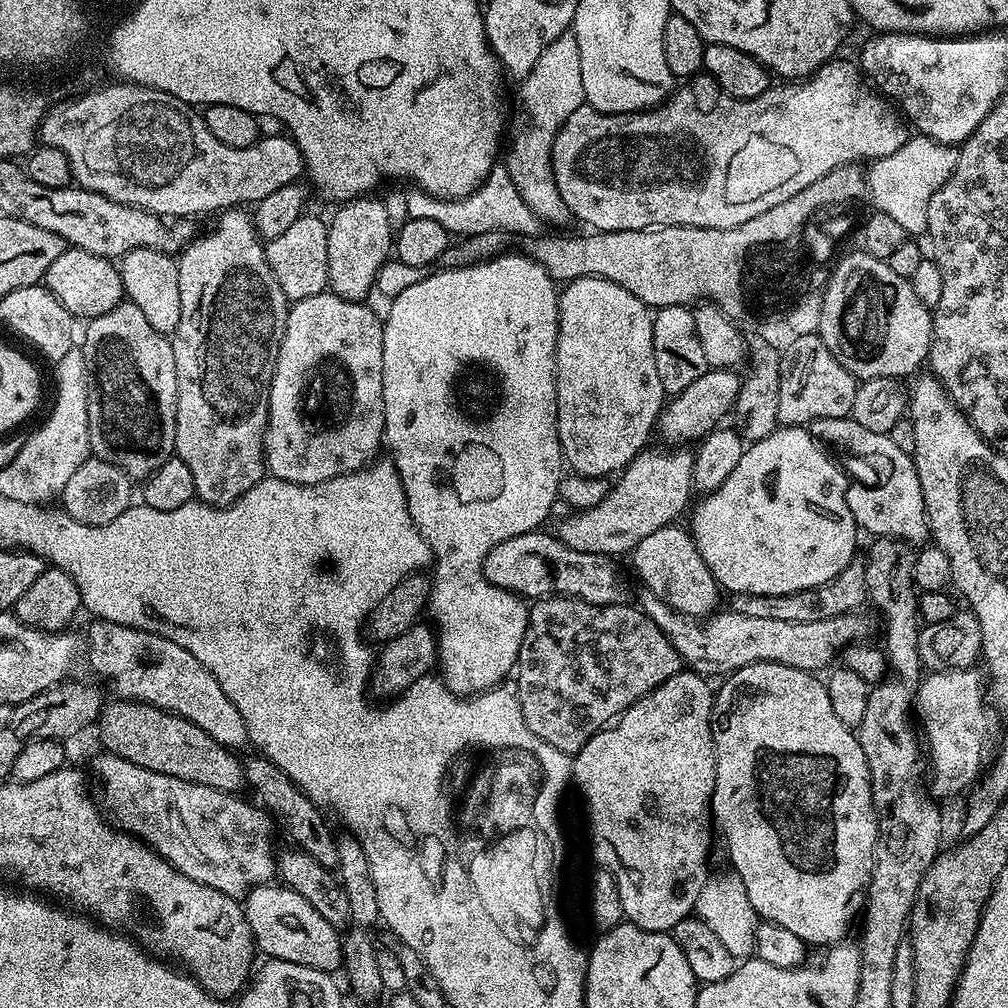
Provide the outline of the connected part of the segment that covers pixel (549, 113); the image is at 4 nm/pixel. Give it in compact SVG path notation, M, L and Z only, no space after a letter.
M571 30L554 38L554 42L542 50L542 58L534 62L534 70L530 70L525 80L519 81L518 88L524 121L517 126L516 137L508 148L508 173L514 178L514 186L518 186L518 194L522 194L522 202L534 210L538 219L548 226L564 224L571 221L573 215L566 202L562 202L562 194L558 194L558 186L552 177L550 149L566 118L586 102L582 90L582 58Z

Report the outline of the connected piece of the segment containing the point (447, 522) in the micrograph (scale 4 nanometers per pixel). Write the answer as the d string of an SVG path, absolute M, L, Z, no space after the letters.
M512 250L503 256L495 256L492 260L487 260L481 264L474 266L466 266L465 268L455 268L454 270L446 270L445 272L433 271L422 282L414 282L414 286L410 286L406 290L402 290L402 294L391 297L388 308L388 316L384 320L384 349L382 350L382 402L384 403L384 438L383 443L386 448L389 448L390 459L395 464L398 474L400 475L400 485L406 494L406 506L410 510L410 518L414 518L416 529L422 534L422 538L426 538L426 542L432 551L434 561L434 569L436 568L436 576L431 577L432 582L432 598L430 601L430 616L436 619L434 623L435 631L438 633L438 672L442 677L445 686L457 696L467 698L484 692L488 688L495 688L509 679L510 673L515 669L516 659L520 653L522 646L522 638L526 634L526 626L528 625L528 610L529 605L525 603L521 597L515 592L507 592L493 584L484 577L484 559L486 554L490 554L490 550L494 550L494 546L498 546L498 542L502 542L506 538L514 538L518 534L526 534L527 532L535 532L541 527L540 524L552 512L552 507L558 504L560 495L560 482L562 479L562 453L560 450L560 439L558 438L558 430L556 429L556 343L558 342L558 318L560 311L558 310L558 295L557 281L550 278L550 274L546 274L546 270L542 270L542 266L538 262L534 262L521 254L519 251Z

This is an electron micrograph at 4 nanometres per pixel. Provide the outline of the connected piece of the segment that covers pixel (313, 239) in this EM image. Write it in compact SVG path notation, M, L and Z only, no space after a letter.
M303 215L287 228L279 238L267 241L264 253L268 259L270 270L274 270L274 278L278 278L278 286L282 286L282 294L295 302L302 298L314 298L314 294L322 294L328 288L328 263L326 255L327 223L321 218Z

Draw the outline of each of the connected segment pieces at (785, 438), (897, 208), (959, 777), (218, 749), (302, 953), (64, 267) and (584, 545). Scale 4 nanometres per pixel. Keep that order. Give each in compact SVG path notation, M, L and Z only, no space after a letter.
M777 427L776 431L771 432L766 438L751 441L745 447L738 466L734 466L734 470L730 473L730 478L726 478L726 482L722 482L722 486L718 486L718 490L707 493L701 499L704 501L696 509L694 509L695 507L691 509L691 512L693 511L692 526L690 525L692 540L697 546L698 554L701 555L702 561L709 568L710 574L713 575L719 587L725 593L728 591L728 594L745 592L746 594L758 594L759 596L785 596L802 590L810 590L811 588L828 584L836 576L842 574L848 564L857 559L856 536L858 537L858 529L854 522L854 514L850 514L850 506L846 506L846 490L850 480L843 467L837 461L835 464L824 452L827 452L825 445L814 439L808 433L807 427Z
M909 135L906 143L894 150L894 154L883 156L867 169L867 199L872 200L871 207L882 214L890 214L894 222L899 222L908 231L909 237L923 237L928 231L926 213L930 210L930 198L934 198L946 178L954 174L959 157L959 147L939 144L929 136Z
M975 667L936 670L921 679L917 690L914 712L920 715L918 728L930 761L930 788L937 797L971 789L998 740L997 717L986 699L986 680L976 671Z
M113 699L113 704L103 705L98 729L103 747L134 766L154 770L158 774L170 774L182 778L187 784L210 786L233 794L244 788L244 765L235 751L222 747L206 730L194 726L186 718L152 704L143 704L137 700Z
M280 882L260 884L243 901L244 913L250 922L252 939L265 957L282 962L298 962L319 972L335 973L344 962L344 946L338 928L322 918L302 894Z
M65 247L62 254L46 270L42 281L45 288L66 306L66 310L81 321L87 322L114 310L125 299L120 269L109 257L90 254L81 248Z
M649 446L636 455L632 463L615 477L606 498L602 498L598 506L568 514L572 516L566 517L558 529L561 542L579 552L601 552L604 556L619 558L623 552L631 553L654 531L679 521L684 507L685 512L689 507L688 499L694 496L693 453L684 446L659 447Z

